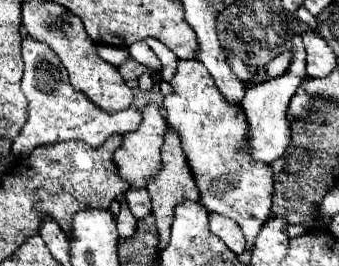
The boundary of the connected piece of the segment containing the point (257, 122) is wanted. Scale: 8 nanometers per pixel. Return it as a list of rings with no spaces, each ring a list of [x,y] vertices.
[[[301,35],[293,37],[293,59],[289,69],[275,79],[263,81],[263,83],[253,83],[247,87],[247,93],[243,97],[243,111],[247,113],[249,125],[251,125],[251,153],[255,159],[271,163],[283,157],[283,153],[287,151],[289,143],[291,143],[291,127],[285,121],[285,111],[287,105],[291,101],[291,97],[295,95],[295,89],[301,85],[301,81],[305,79],[305,47],[301,41]]]

